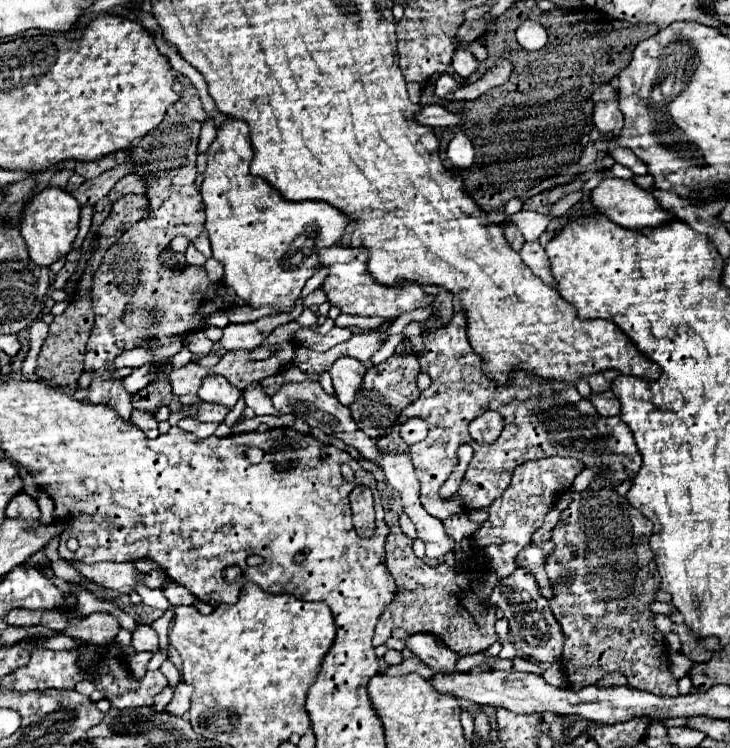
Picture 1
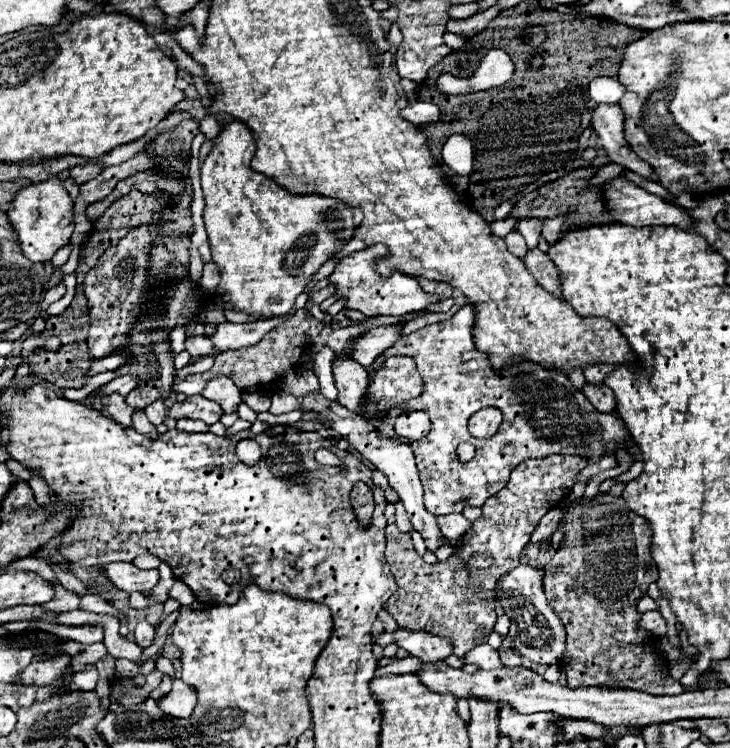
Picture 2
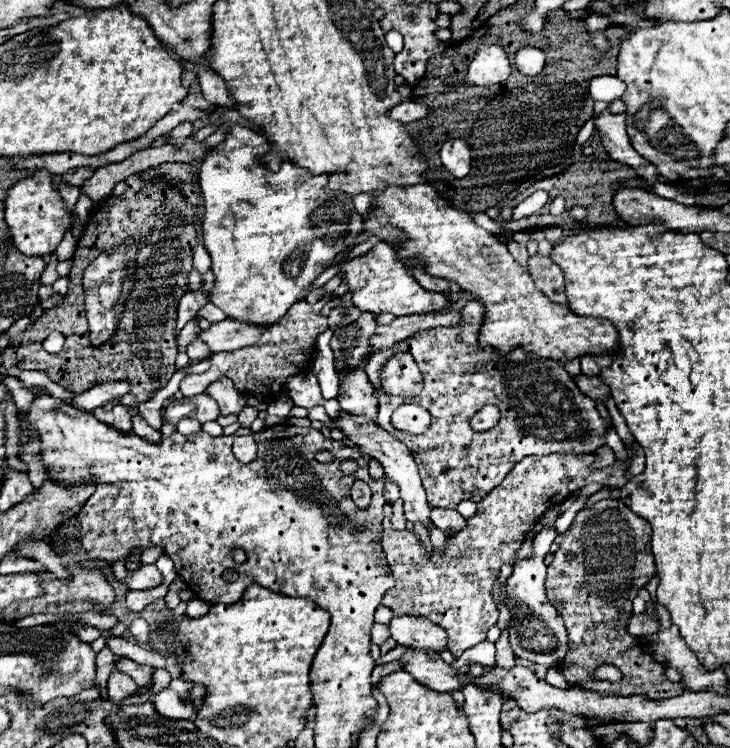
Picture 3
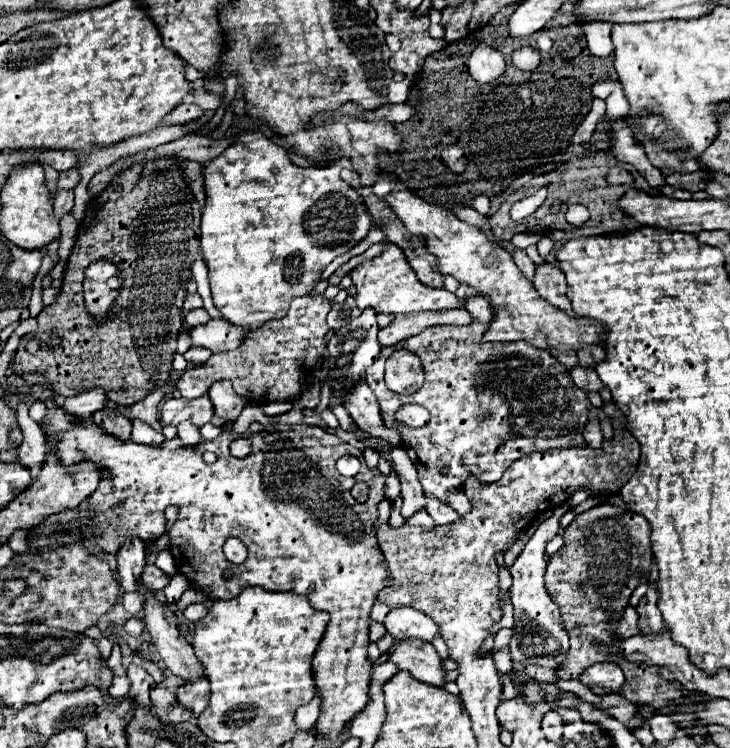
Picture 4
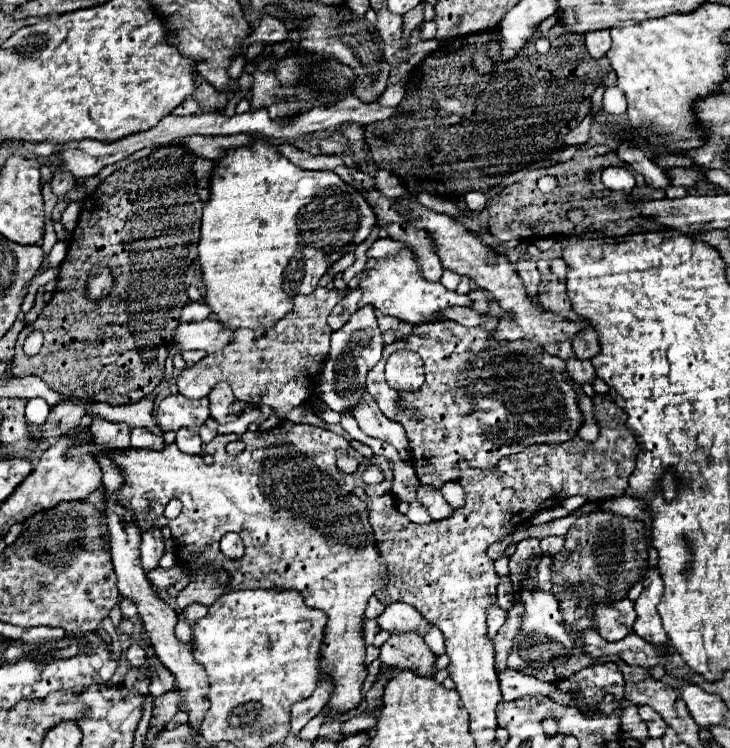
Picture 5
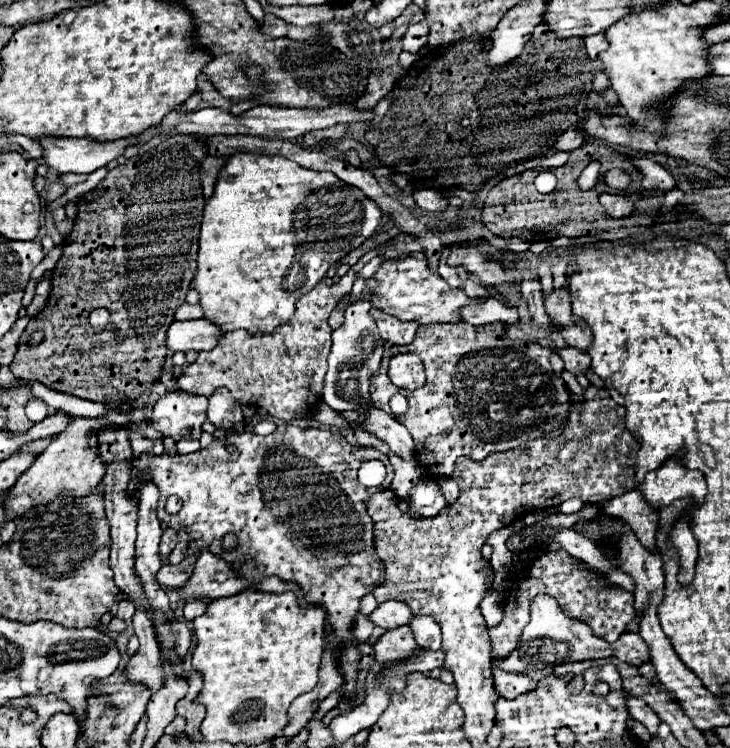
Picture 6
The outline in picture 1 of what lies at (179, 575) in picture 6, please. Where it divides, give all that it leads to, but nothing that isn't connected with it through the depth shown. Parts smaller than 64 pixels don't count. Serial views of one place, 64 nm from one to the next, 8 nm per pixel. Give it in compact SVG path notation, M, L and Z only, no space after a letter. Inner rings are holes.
M98 562L98 564L74 564L78 572L82 572L84 578L104 586L112 588L120 594L130 594L136 588L136 580L140 578L134 564L124 562ZM152 570L152 572L148 572L148 574L142 574L142 580L144 580L144 584L146 584L148 588L162 588L164 582L166 582L166 576L164 576L164 572L160 572L160 570Z

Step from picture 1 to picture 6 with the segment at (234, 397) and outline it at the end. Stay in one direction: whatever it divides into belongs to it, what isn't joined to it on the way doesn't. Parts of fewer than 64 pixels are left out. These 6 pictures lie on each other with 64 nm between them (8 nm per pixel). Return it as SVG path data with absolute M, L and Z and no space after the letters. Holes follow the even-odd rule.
M218 388L210 396L210 406L208 406L208 420L218 426L218 428L228 428L244 422L240 404L232 398L228 388Z

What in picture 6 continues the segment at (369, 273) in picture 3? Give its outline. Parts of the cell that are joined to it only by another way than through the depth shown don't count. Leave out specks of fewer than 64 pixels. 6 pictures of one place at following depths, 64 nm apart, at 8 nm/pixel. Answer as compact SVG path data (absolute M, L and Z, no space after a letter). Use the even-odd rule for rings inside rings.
M412 252L404 258L396 260L384 260L374 274L378 286L374 292L366 298L370 300L376 308L382 312L396 316L400 320L414 320L418 324L428 324L428 322L460 322L458 310L460 306L468 306L474 300L464 294L460 288L450 288L438 272L428 272L428 266L424 262L422 252Z

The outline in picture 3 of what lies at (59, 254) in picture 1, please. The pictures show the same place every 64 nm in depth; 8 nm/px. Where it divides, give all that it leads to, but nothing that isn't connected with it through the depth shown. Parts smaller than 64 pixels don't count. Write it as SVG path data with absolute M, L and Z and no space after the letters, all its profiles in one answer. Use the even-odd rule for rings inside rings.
M38 170L34 176L14 184L4 200L6 224L12 232L16 248L26 256L46 256L56 250L62 242L66 230L72 228L72 212L64 206L58 188L52 184L52 174L48 170Z

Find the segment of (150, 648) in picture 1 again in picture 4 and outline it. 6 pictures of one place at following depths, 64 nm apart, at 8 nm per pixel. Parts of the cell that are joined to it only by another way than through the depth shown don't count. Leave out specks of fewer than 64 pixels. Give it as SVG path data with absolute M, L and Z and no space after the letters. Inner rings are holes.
M130 618L128 622L126 622L126 632L130 634L130 636L134 636L134 638L138 638L138 636L142 636L144 634L144 630L146 630L146 626L144 626L144 622L142 620L138 620L138 618Z

